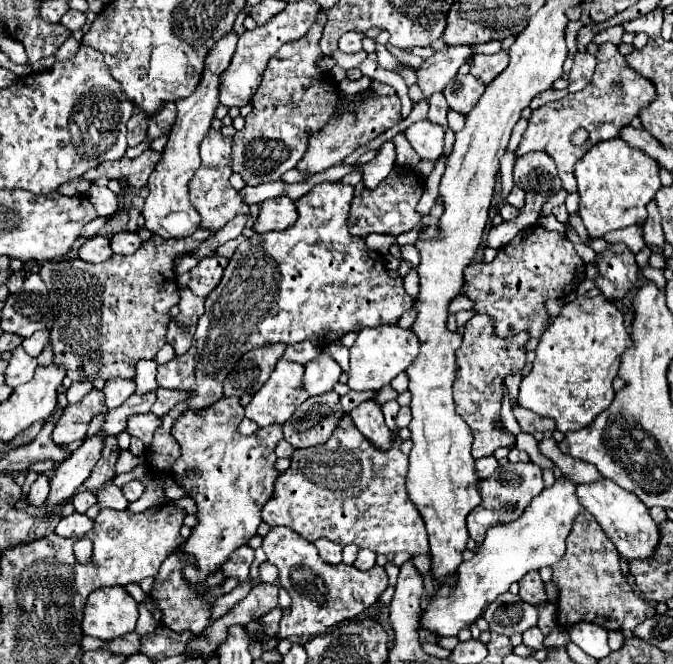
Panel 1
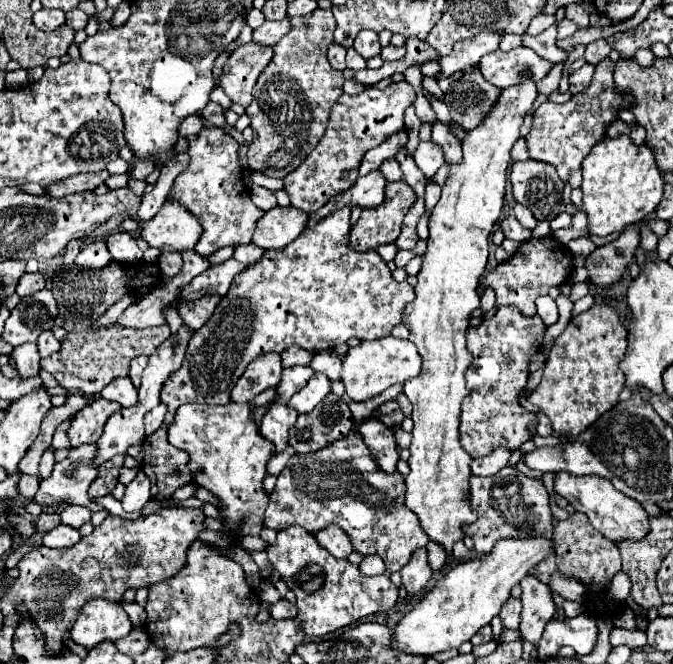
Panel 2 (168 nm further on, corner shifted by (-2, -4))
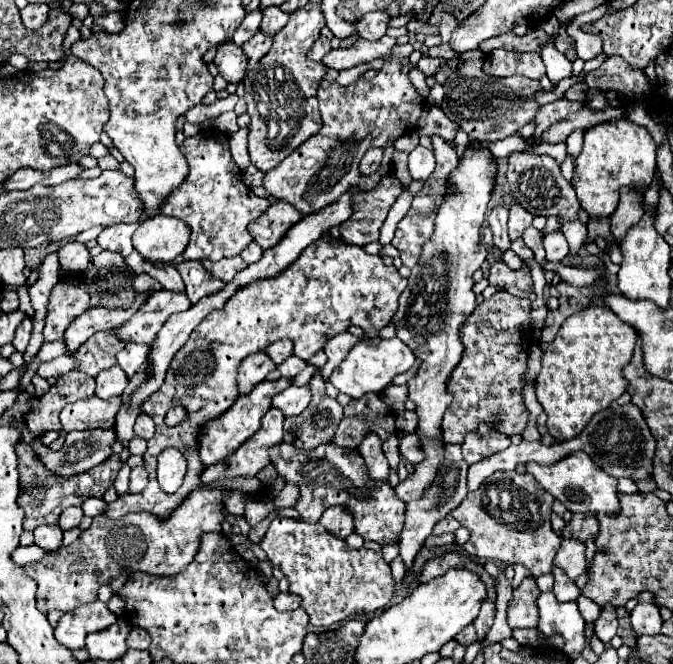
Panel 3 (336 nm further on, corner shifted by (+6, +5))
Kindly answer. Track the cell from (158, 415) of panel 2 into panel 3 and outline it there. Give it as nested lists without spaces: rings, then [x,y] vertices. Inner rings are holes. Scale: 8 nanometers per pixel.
[[[142,412],[142,414],[136,418],[134,430],[136,430],[136,436],[140,436],[140,438],[144,438],[144,440],[150,440],[150,438],[154,436],[154,422],[152,422],[152,418]]]

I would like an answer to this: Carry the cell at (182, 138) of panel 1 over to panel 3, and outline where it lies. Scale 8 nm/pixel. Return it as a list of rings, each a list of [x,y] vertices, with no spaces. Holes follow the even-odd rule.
[[[154,216],[152,220],[140,222],[138,230],[132,236],[134,248],[150,262],[150,264],[170,264],[176,256],[184,252],[188,246],[188,226],[182,220],[170,216]]]

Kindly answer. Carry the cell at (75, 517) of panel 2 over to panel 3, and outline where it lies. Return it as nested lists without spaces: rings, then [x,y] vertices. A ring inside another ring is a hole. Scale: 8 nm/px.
[[[66,508],[62,514],[60,514],[60,520],[58,520],[58,526],[62,530],[70,530],[70,528],[76,528],[82,520],[82,508]]]

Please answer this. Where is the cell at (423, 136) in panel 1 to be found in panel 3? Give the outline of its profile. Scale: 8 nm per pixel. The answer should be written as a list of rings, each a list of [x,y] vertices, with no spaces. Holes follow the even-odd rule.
[[[418,146],[408,158],[408,166],[410,166],[412,180],[428,180],[430,174],[434,172],[434,154],[432,154],[432,150],[426,150],[426,148]]]

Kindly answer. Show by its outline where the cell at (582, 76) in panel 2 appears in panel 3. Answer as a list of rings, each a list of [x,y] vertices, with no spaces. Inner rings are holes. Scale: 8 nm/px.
[[[546,42],[540,50],[542,60],[546,64],[546,74],[552,82],[558,82],[562,78],[570,78],[572,76],[572,62],[556,50],[556,46],[552,42]]]

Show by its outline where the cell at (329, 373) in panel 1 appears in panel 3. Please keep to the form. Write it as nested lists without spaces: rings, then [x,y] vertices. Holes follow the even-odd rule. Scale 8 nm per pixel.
[[[290,386],[272,398],[272,406],[282,410],[286,418],[302,414],[308,404],[310,404],[310,388],[308,386]]]

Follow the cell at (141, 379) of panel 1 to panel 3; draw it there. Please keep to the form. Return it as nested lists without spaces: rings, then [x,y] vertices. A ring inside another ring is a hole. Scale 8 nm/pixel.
[[[126,344],[120,352],[118,352],[118,366],[126,372],[126,376],[130,378],[136,368],[140,368],[140,364],[146,360],[148,354],[148,346],[146,344]]]

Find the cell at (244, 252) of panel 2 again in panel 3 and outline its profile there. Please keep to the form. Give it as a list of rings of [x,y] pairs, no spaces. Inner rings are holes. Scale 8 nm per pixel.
[[[252,242],[248,248],[244,248],[242,250],[242,260],[246,262],[246,264],[252,264],[252,262],[256,262],[260,256],[262,256],[262,248],[256,244],[256,242]]]

